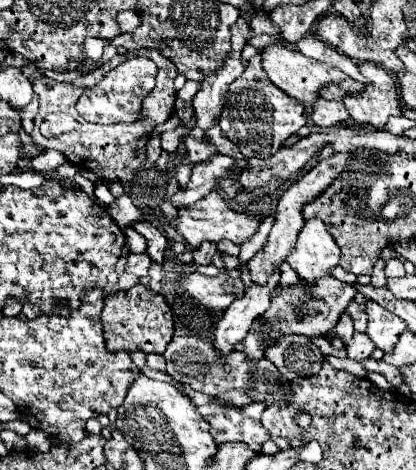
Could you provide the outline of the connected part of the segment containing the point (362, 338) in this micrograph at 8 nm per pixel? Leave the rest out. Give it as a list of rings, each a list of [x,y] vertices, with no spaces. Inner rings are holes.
[[[354,333],[354,337],[346,343],[346,353],[350,359],[354,361],[364,361],[372,355],[372,351],[376,349],[376,345],[372,343],[372,339],[364,333]]]

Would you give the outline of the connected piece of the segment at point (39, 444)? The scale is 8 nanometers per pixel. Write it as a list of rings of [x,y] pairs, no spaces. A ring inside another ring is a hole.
[[[32,429],[26,435],[26,441],[28,441],[28,449],[38,453],[46,453],[52,447],[52,439],[44,431],[38,431],[38,429]]]

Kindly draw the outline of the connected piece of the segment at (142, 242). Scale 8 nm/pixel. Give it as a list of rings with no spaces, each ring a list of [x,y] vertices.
[[[126,227],[123,229],[125,232],[126,242],[129,244],[131,248],[131,252],[134,253],[145,253],[147,250],[147,242],[146,239],[140,235],[138,232],[131,227]]]

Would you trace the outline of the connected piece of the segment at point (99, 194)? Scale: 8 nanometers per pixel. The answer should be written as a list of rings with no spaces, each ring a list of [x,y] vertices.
[[[100,181],[94,185],[95,185],[94,194],[101,203],[105,205],[113,203],[115,198],[108,189],[108,187],[103,182]]]

